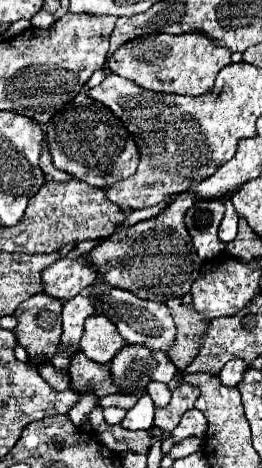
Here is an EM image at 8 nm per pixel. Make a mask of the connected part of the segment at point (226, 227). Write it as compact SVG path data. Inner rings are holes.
M225 198L223 204L225 204L227 210L225 210L225 218L223 218L221 228L219 228L219 240L227 244L227 242L235 240L235 236L237 236L237 220L239 220L239 216L237 216L237 212L233 212L233 204L231 204L229 198Z

